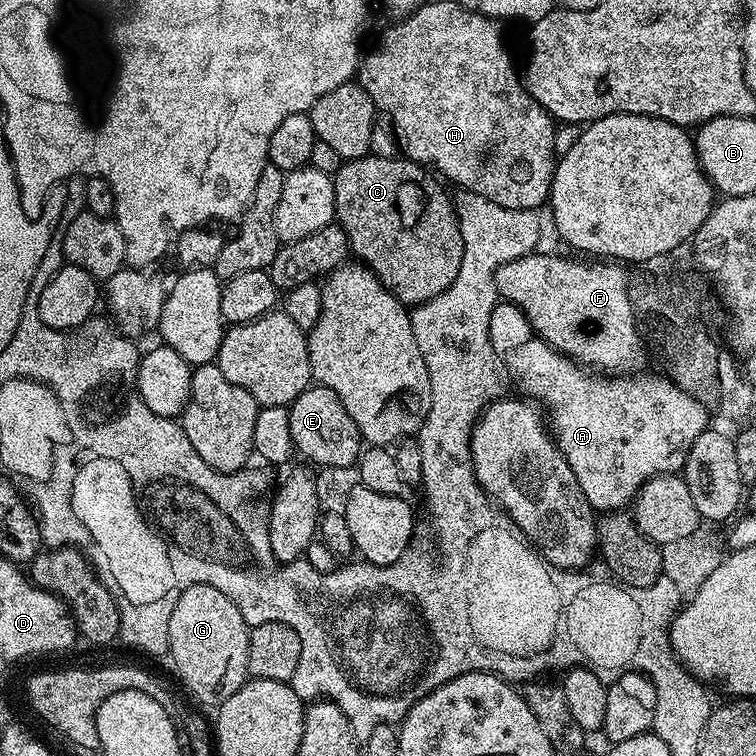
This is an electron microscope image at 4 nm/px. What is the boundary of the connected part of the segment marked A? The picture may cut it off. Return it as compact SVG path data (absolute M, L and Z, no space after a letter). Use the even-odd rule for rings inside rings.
M507 302L497 303L494 314L490 320L490 338L494 350L496 351L499 363L502 365L503 371L512 375L512 380L516 383L516 388L521 397L527 398L537 405L542 406L546 413L547 423L550 425L552 439L556 441L558 450L566 458L566 462L570 462L570 470L574 470L574 478L578 478L578 486L582 486L582 494L586 494L586 498L590 502L590 506L600 514L605 512L615 512L624 510L635 501L636 495L640 492L640 487L650 478L661 474L676 474L681 471L686 462L686 458L690 454L690 446L694 446L694 438L698 438L698 434L702 434L709 427L708 412L703 408L705 406L699 399L687 393L686 390L680 389L676 383L669 379L667 375L662 376L640 376L644 374L593 374L583 364L576 363L569 356L563 356L558 350L554 350L548 345L543 338L536 335L532 331L530 322L524 317L521 308L516 308Z

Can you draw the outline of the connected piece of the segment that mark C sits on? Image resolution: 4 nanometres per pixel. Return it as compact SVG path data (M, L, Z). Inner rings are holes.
M373 154L345 160L332 181L336 199L335 223L346 234L351 255L368 267L405 306L424 304L442 295L458 278L464 243L454 200L447 196L415 160Z

